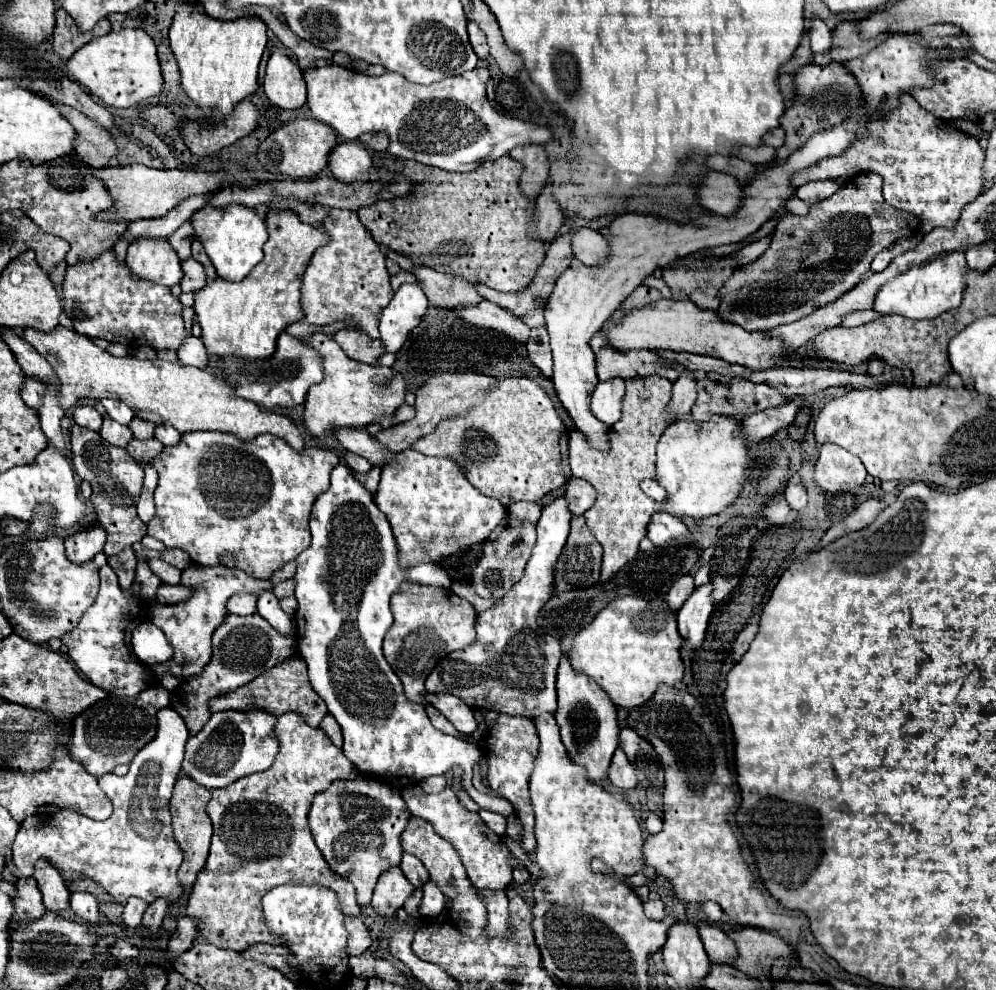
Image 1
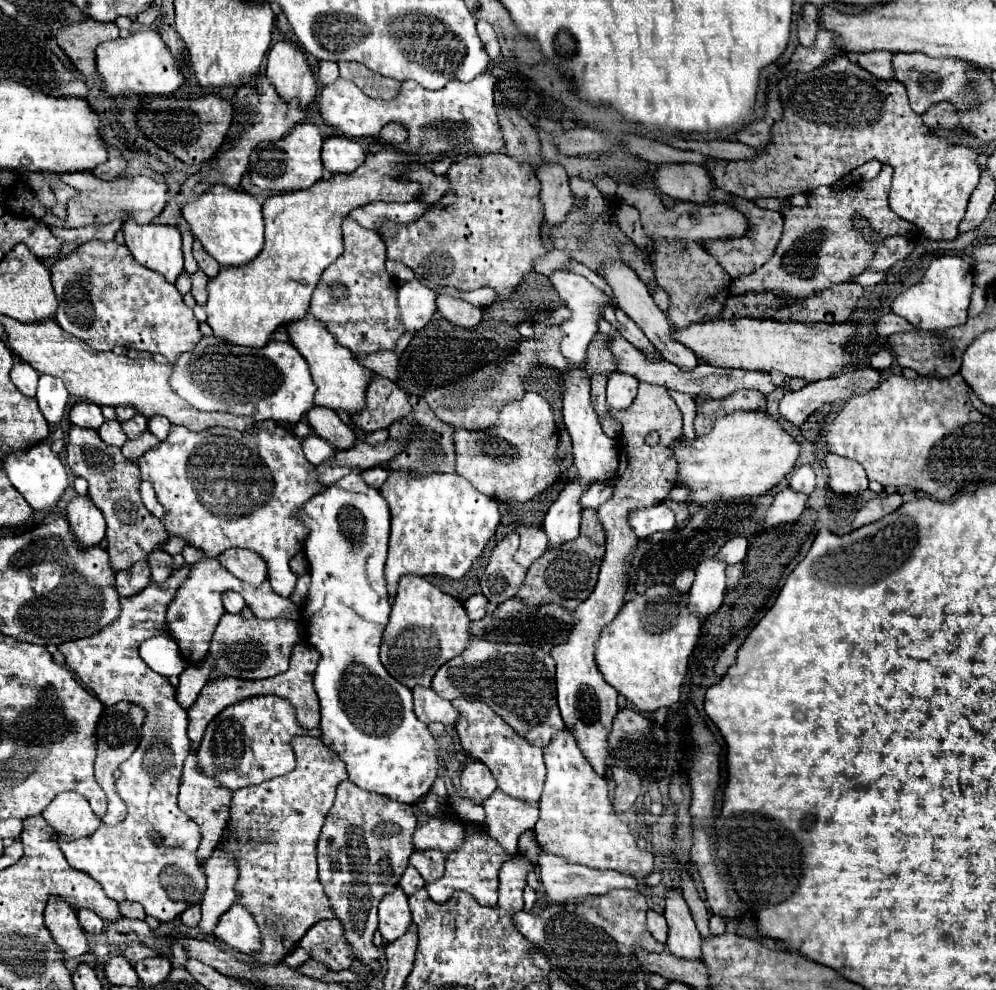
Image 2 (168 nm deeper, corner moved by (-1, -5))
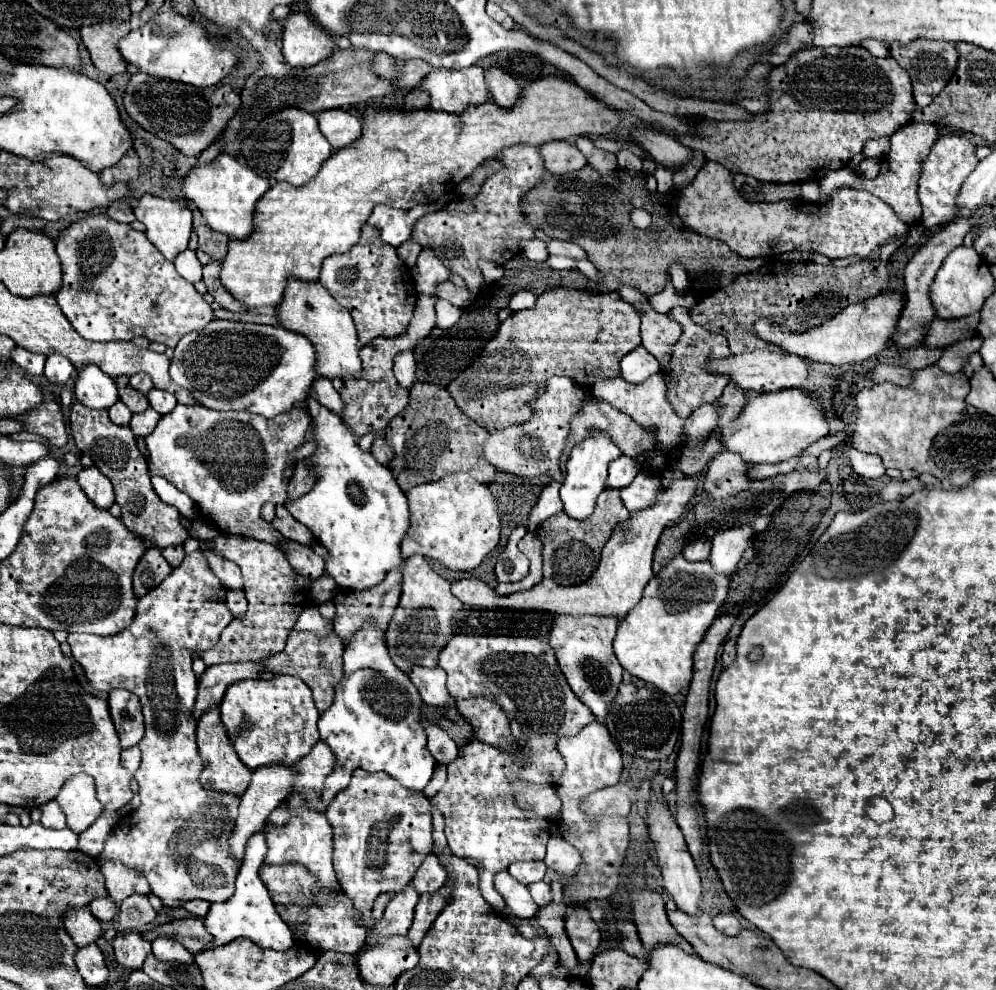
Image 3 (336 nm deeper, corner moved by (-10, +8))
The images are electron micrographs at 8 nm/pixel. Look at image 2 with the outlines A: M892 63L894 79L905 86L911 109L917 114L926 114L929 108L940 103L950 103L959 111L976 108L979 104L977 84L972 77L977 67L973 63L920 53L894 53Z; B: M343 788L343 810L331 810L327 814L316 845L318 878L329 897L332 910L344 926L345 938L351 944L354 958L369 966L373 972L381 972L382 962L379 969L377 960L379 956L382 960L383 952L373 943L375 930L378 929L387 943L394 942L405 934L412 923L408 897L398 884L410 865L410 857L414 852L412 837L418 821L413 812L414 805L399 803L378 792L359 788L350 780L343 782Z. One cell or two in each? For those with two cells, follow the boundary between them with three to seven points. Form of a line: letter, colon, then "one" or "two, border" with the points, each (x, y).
A: one
B: two, border (397, 886), (389, 891), (377, 904), (378, 928)

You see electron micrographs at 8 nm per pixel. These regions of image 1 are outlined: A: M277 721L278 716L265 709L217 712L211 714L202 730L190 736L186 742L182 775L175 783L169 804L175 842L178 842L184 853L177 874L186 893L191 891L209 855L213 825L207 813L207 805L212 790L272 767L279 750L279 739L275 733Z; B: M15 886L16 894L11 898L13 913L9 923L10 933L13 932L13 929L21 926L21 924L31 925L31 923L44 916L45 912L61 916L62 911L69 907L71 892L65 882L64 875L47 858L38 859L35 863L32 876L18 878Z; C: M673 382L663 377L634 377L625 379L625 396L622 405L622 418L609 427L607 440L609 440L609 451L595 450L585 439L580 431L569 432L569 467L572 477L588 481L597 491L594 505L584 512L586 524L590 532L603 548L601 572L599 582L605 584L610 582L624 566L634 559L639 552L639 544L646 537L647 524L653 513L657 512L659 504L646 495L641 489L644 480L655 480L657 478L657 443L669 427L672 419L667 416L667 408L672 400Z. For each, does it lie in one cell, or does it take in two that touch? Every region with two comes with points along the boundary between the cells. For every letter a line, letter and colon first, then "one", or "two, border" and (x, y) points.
A: two, border (182, 775), (190, 776), (196, 782), (211, 790)
B: two, border (32, 875), (41, 892), (42, 904), (46, 911)
C: one

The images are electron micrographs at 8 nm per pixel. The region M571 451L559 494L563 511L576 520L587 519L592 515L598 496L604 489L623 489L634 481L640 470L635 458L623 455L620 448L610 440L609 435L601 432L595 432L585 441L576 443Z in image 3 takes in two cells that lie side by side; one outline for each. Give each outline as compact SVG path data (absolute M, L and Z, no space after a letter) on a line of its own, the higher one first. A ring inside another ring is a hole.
M595 432L585 441L575 444L566 463L565 480L561 482L559 494L563 511L576 520L587 519L594 511L598 496L607 488L610 463L623 455L620 448L610 440L609 435Z
M620 455L610 463L607 477L607 488L623 489L630 485L640 470L636 459L627 455Z

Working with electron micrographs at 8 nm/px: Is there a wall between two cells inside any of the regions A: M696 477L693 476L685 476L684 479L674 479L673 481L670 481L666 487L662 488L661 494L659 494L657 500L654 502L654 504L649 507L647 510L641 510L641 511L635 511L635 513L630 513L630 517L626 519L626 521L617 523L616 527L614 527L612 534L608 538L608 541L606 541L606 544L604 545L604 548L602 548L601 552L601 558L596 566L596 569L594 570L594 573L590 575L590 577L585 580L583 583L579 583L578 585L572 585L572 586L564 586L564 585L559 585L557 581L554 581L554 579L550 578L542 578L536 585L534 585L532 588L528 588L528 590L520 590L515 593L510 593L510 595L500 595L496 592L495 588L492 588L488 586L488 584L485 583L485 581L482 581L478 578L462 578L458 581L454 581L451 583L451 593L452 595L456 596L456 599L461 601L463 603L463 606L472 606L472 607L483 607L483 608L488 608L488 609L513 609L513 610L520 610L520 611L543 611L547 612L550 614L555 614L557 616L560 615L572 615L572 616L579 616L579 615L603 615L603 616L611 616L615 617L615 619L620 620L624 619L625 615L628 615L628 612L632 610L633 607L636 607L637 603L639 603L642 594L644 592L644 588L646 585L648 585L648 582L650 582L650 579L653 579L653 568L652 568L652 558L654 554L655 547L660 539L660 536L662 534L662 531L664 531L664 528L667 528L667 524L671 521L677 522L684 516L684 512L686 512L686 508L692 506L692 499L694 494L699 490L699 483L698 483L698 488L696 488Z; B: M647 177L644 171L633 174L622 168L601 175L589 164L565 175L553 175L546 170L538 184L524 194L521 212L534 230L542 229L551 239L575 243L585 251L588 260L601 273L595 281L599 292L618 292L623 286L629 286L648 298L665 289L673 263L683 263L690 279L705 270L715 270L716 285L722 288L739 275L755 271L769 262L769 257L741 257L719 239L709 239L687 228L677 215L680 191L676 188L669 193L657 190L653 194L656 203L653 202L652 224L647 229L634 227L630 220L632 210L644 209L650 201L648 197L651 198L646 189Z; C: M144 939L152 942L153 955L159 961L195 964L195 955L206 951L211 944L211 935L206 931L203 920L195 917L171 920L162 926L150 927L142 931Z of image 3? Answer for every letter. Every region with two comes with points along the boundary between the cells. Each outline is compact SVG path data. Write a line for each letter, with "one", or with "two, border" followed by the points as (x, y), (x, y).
A: one
B: one
C: two, border (151, 941), (161, 936), (170, 937), (180, 942), (194, 955)

